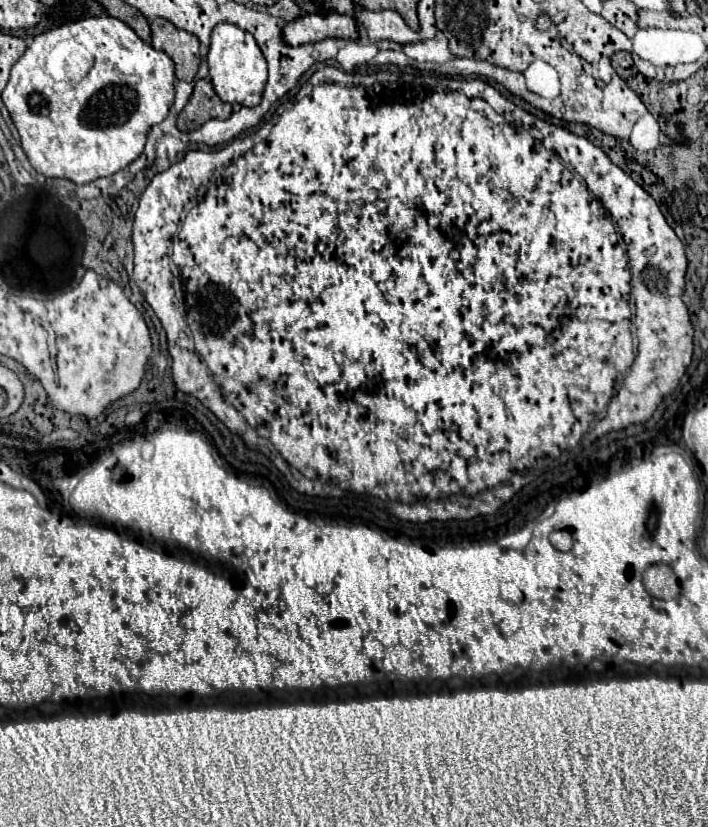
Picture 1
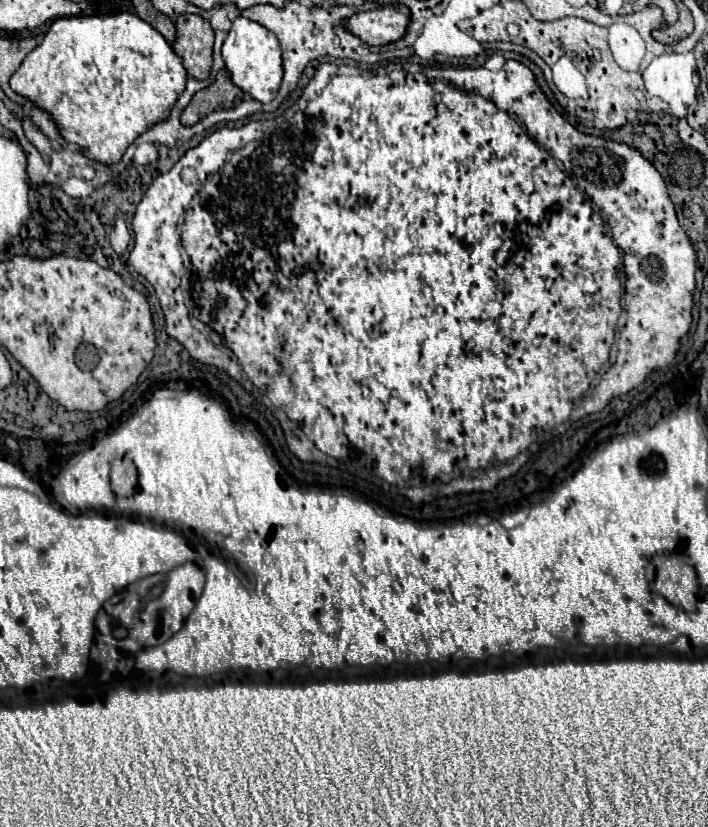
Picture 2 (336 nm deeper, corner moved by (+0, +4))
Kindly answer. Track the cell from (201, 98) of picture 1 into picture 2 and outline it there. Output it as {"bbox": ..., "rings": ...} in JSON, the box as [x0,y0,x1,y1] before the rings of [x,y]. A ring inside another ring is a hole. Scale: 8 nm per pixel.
{"bbox":[182,68,244,126],"rings":[[[222,68],[212,86],[194,94],[192,102],[182,112],[182,124],[194,126],[198,120],[208,116],[210,112],[232,108],[232,106],[240,104],[242,96],[244,96],[244,92],[232,82],[230,72],[226,68]]]}

